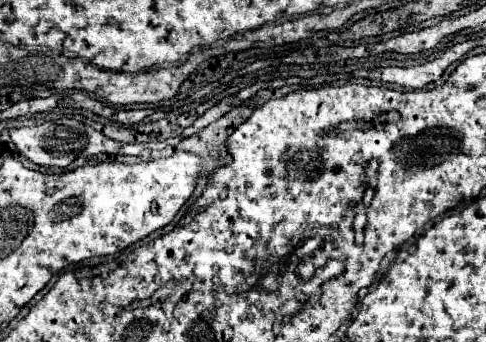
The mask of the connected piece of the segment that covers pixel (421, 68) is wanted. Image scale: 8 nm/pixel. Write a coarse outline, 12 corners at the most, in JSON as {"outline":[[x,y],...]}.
{"outline":[[454,45],[440,59],[416,67],[386,67],[378,77],[406,89],[422,89],[459,61]]}

